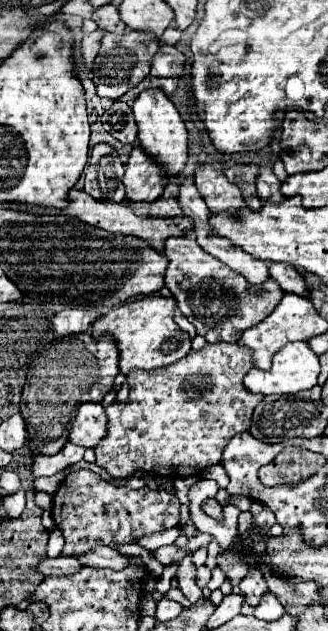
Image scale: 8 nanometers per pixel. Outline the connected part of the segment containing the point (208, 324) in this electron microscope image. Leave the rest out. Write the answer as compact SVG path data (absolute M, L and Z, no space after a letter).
M170 237L164 253L170 259L166 287L176 297L180 311L196 327L198 335L208 343L236 343L246 329L266 319L284 297L284 291L274 279L270 279L268 287L262 285L262 289L258 289L236 271L222 265L222 261L202 251L194 237Z

